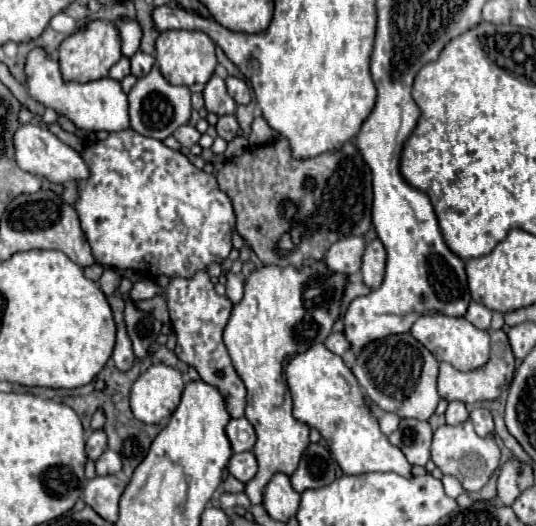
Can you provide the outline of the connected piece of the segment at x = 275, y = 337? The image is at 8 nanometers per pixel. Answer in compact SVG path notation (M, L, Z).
M308 260L300 272L292 266L264 266L246 280L244 298L232 310L224 330L224 344L238 376L246 384L246 418L258 436L252 450L258 460L258 474L246 484L246 496L252 504L262 504L264 486L274 474L294 474L302 452L310 444L310 428L292 416L292 398L284 378L284 366L290 356L308 350L318 340L324 342L332 332L332 324L340 314L338 306L346 282L346 276L330 272L324 260Z

